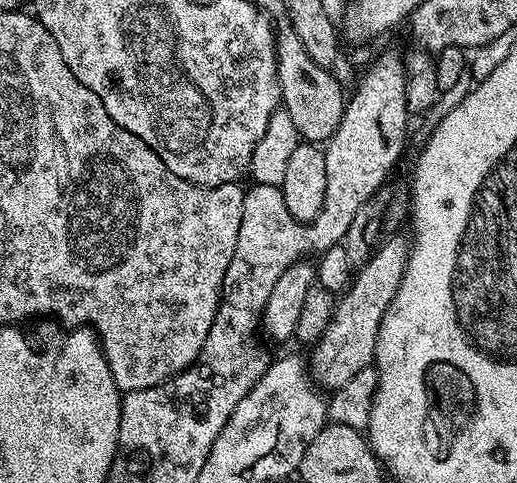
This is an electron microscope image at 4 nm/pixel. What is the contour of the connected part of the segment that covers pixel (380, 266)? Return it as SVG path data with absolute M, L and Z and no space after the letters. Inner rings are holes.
M391 235L388 239L386 236L371 252L370 259L352 278L351 286L338 296L329 329L325 329L318 343L310 348L311 377L324 392L333 393L341 389L341 385L353 381L361 369L374 364L377 333L381 329L385 309L389 309L407 268L409 239L404 235Z

